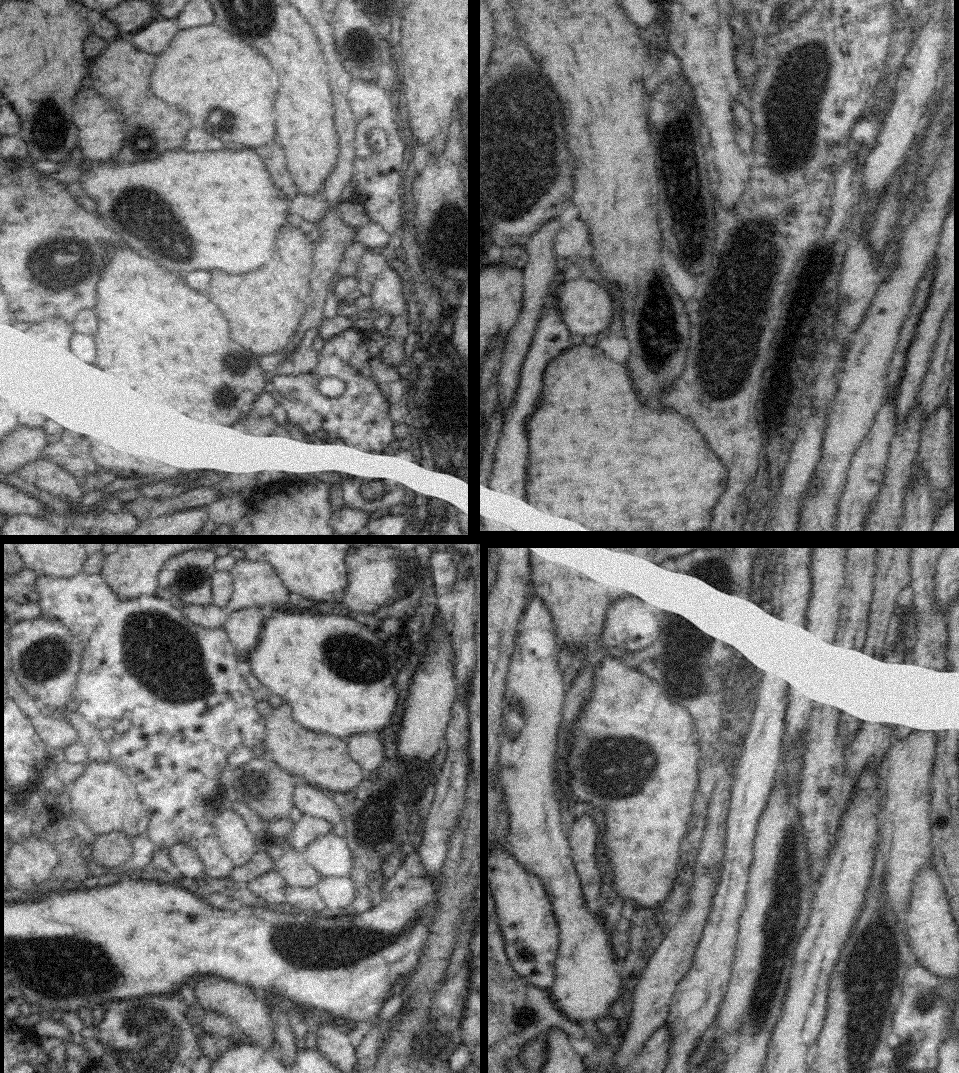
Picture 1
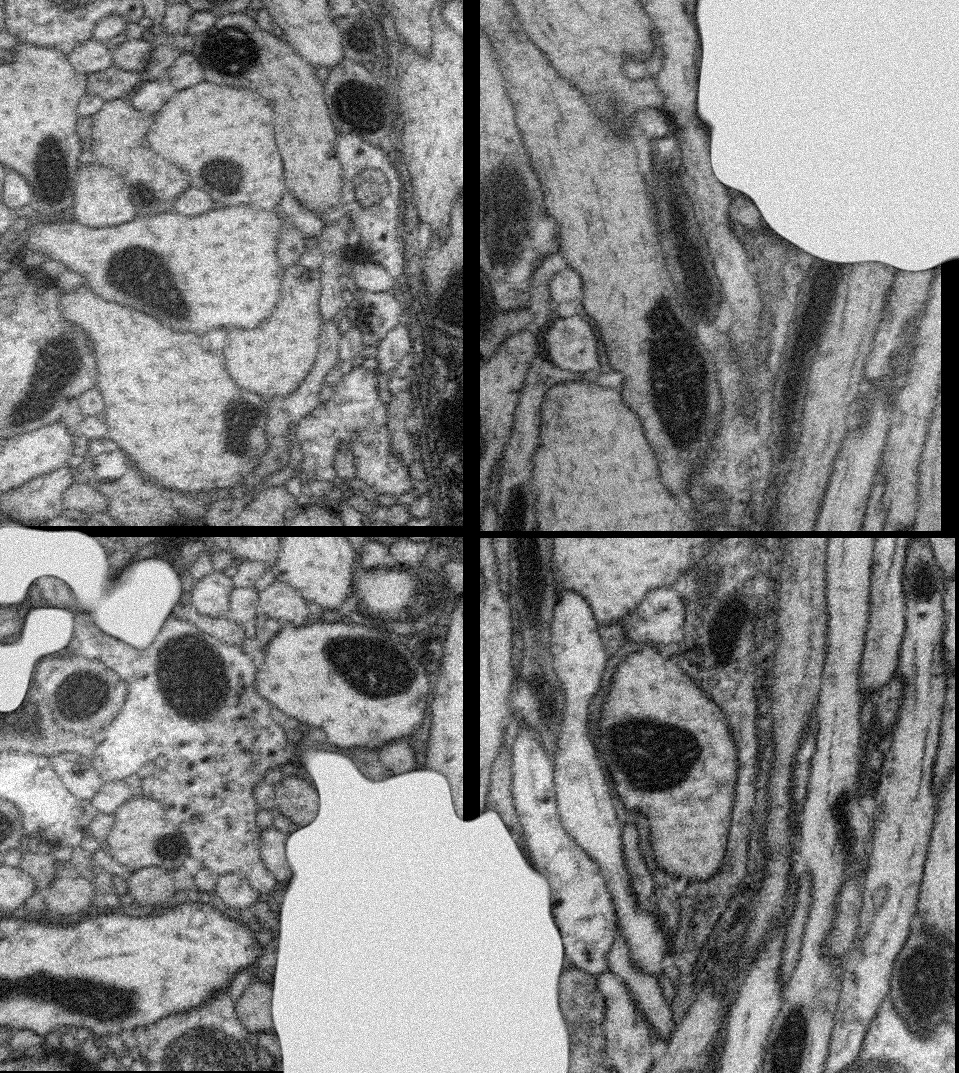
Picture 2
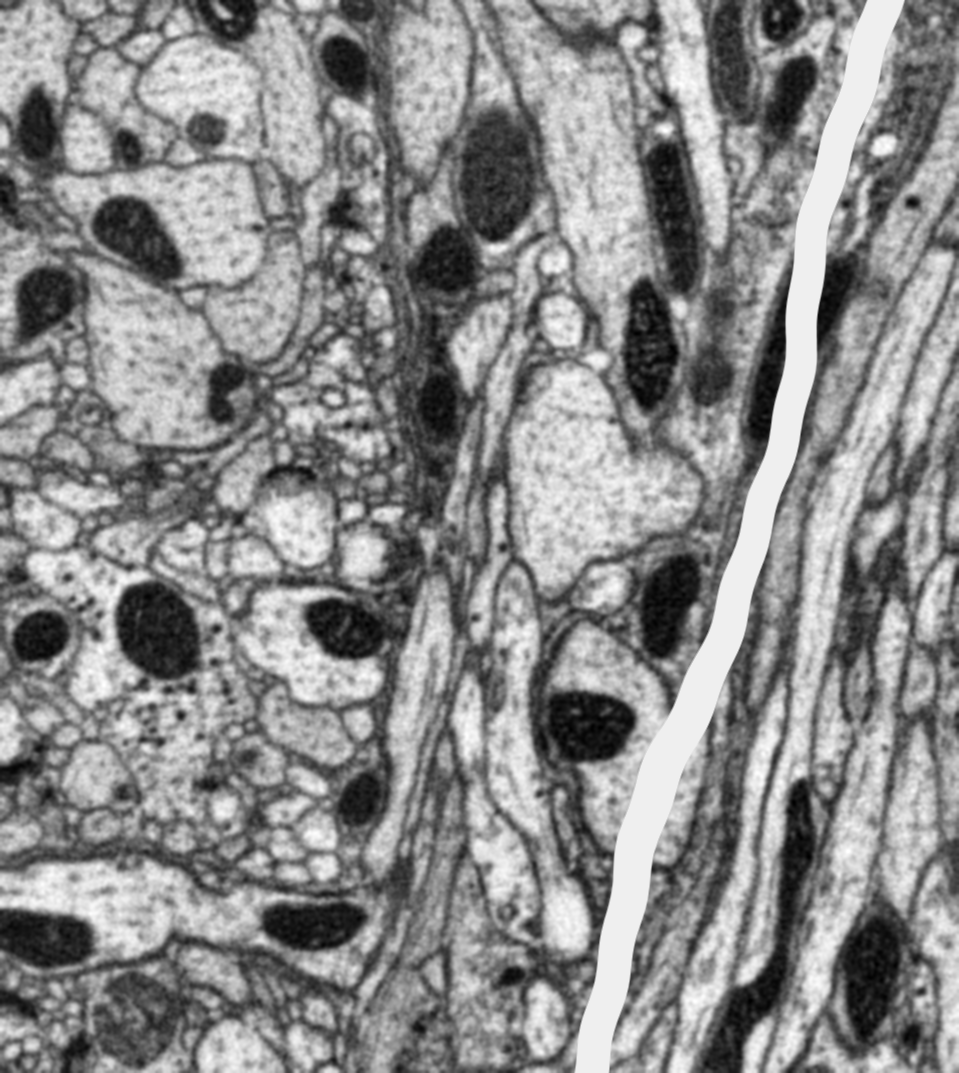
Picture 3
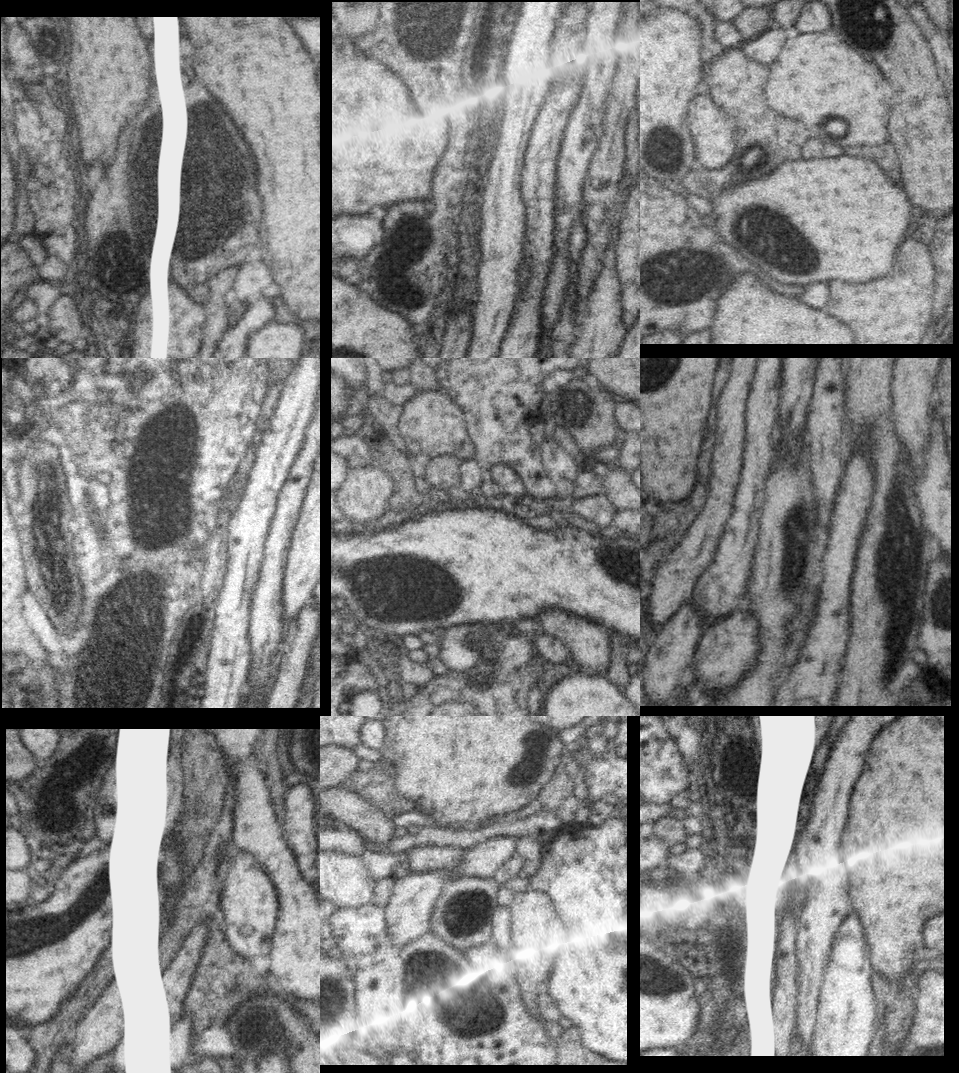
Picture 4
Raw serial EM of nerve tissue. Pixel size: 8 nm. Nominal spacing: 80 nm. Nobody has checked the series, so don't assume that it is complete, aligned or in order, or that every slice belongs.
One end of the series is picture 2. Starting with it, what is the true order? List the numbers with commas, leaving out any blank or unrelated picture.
2, 3, 1, 4

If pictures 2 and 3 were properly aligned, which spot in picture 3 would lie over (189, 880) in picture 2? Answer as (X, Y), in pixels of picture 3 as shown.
(135, 823)

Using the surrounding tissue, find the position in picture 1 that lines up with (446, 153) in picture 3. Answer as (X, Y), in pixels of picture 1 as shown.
(457, 139)

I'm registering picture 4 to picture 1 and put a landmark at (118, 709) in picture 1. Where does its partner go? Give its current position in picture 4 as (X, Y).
(411, 1037)

